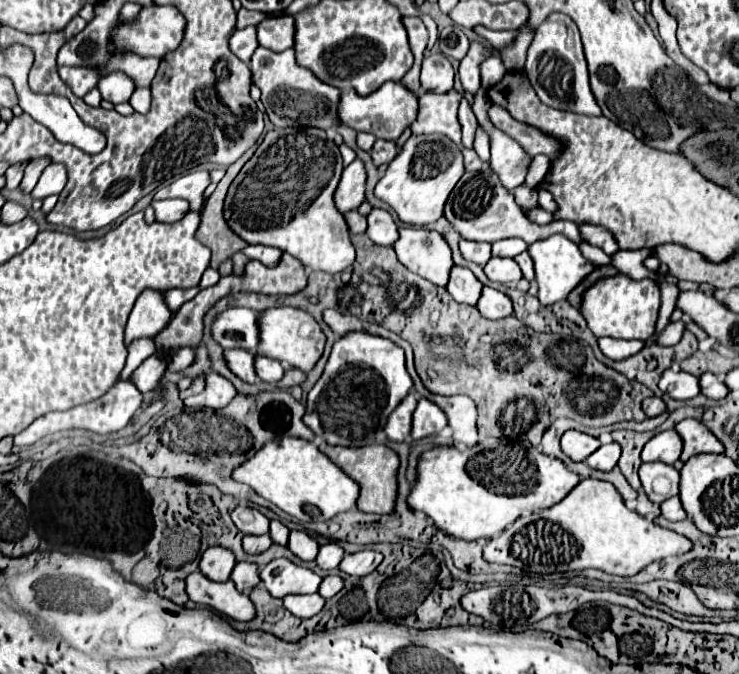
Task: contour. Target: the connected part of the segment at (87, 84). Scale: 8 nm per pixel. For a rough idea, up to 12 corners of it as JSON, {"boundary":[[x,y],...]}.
{"boundary":[[58,67],[58,75],[84,97],[98,85],[100,67]]}

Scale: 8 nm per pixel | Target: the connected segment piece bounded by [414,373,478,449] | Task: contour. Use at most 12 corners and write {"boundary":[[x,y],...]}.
{"boundary":[[414,373],[416,391],[448,415],[459,449],[478,441],[476,405],[466,395],[432,395]]}

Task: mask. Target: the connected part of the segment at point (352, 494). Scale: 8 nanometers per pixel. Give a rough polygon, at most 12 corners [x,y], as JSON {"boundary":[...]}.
{"boundary":[[268,441],[232,471],[300,521],[356,507],[312,441]]}

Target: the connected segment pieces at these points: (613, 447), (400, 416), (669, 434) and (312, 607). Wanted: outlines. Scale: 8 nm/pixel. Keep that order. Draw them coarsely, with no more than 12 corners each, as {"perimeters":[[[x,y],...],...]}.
{"perimeters":[[[616,443],[602,445],[586,459],[598,471],[612,471],[620,457]],[[410,391],[388,417],[384,427],[390,441],[410,437],[412,413],[418,403]],[[676,429],[656,433],[642,449],[642,461],[674,463],[682,453]],[[290,595],[284,597],[286,609],[308,619],[322,611],[324,597]]]}

